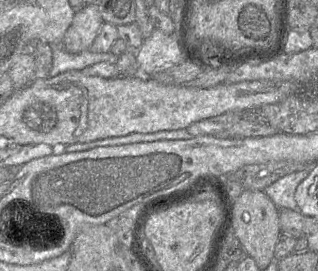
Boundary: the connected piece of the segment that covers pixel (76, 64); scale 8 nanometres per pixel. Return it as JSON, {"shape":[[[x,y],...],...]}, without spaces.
{"shape":[[[61,46],[53,47],[52,67],[49,77],[55,77],[67,71],[81,71],[100,62],[116,64],[118,58],[110,51],[107,53],[95,53],[87,50],[79,54],[72,54],[65,51]]]}

